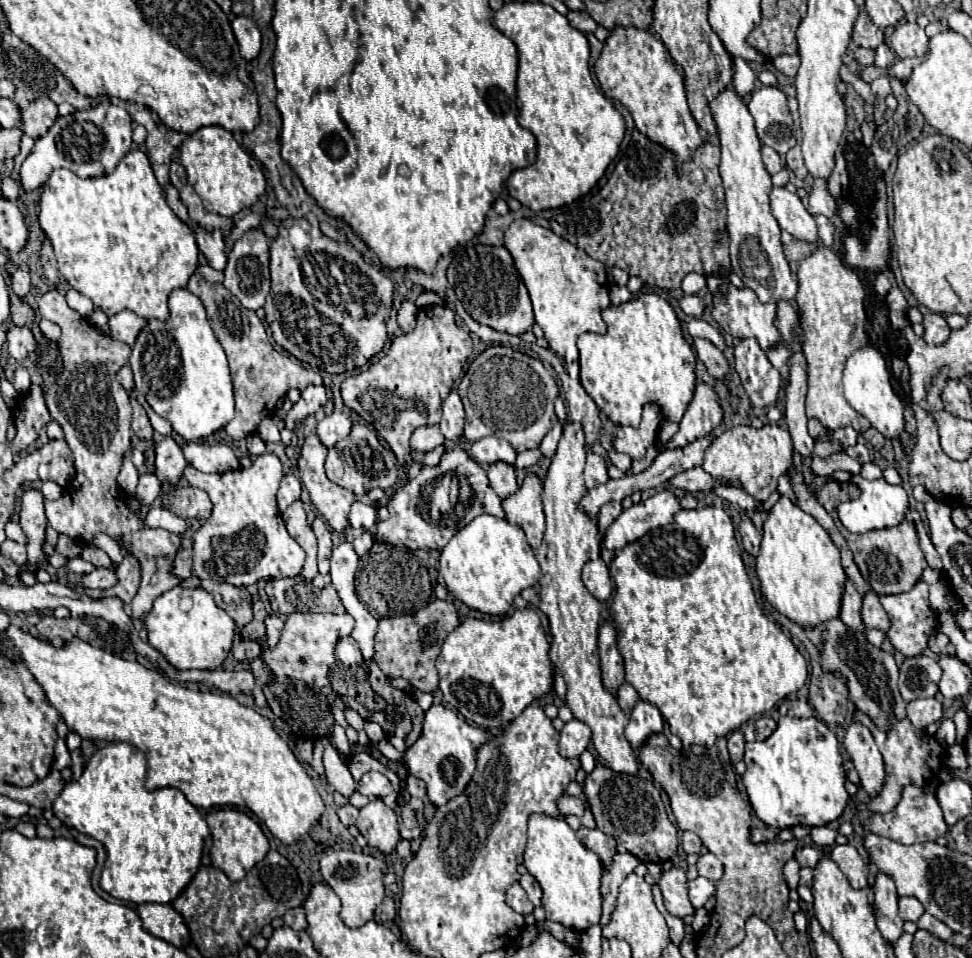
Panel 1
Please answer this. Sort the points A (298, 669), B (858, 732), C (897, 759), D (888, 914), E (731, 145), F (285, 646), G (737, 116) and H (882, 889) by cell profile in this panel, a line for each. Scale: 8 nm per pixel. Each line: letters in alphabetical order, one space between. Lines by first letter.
A F
B
C
D H
E G

